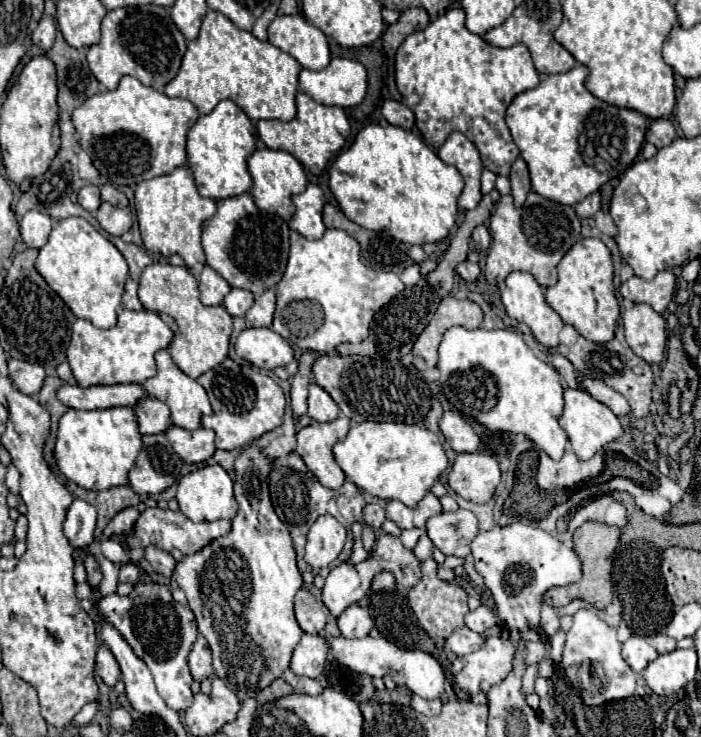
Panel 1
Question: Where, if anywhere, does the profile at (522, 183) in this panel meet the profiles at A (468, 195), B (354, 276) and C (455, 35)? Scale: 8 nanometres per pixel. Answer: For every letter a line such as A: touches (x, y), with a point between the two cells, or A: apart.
A: apart
B: apart
C: touches (512, 165)

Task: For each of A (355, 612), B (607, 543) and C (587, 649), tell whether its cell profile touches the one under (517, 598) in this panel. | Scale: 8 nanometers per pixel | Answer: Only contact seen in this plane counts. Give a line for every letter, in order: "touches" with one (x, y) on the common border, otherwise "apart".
A: apart
B: touches (567, 584)
C: apart

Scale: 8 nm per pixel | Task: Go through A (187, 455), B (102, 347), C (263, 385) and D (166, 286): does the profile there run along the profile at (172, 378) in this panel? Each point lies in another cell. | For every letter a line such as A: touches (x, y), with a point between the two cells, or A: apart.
A: touches (186, 428)
B: touches (155, 364)
C: touches (208, 400)
D: touches (178, 366)

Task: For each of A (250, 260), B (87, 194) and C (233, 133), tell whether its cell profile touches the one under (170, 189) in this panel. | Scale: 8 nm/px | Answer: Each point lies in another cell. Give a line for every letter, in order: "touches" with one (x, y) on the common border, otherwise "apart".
A: touches (202, 233)
B: apart
C: touches (196, 185)

